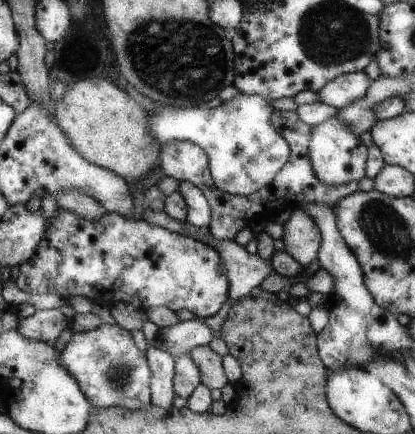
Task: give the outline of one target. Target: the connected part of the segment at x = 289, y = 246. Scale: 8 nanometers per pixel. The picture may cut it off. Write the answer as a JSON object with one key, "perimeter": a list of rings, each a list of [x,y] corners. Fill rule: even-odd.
{"perimeter":[[[304,210],[292,211],[288,221],[283,224],[281,238],[285,251],[301,266],[308,266],[318,256],[320,248],[319,225]]]}

